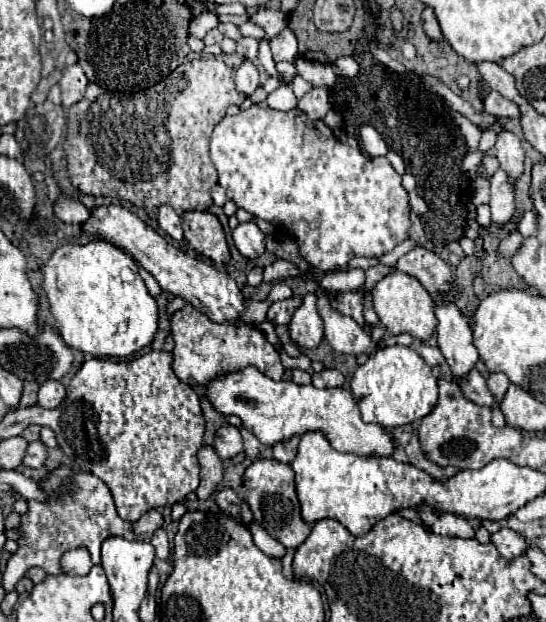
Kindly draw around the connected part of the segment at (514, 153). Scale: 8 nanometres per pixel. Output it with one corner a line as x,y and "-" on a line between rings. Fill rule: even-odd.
499,130
497,134
497,160
501,168
511,176
511,182
517,182
517,178
523,174
523,148
521,140
511,130

